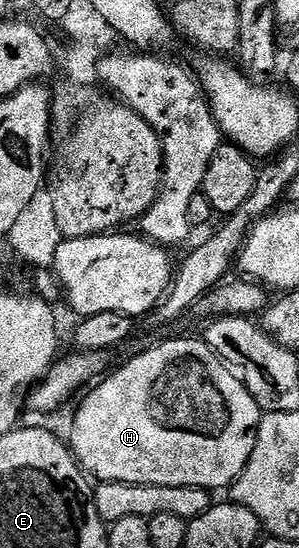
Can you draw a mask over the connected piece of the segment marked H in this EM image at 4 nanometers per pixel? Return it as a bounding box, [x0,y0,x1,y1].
[70,337,262,490]

